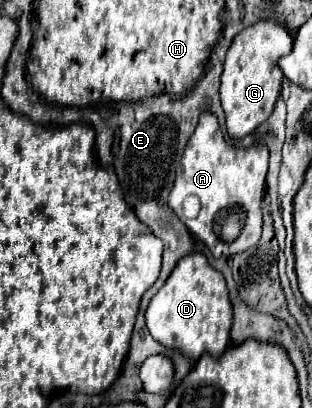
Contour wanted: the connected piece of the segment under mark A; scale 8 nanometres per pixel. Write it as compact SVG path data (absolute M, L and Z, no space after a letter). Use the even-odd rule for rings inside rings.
M201 114L195 134L187 142L185 154L181 158L175 186L169 194L169 206L179 216L179 220L207 244L215 258L229 258L235 252L243 252L255 246L261 238L261 202L265 196L265 176L267 176L269 150L265 146L233 148L225 142L219 122L213 114ZM239 210L243 212L241 230L235 240L221 238L221 212Z

